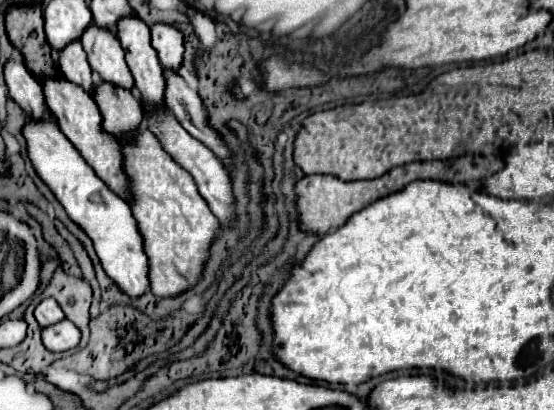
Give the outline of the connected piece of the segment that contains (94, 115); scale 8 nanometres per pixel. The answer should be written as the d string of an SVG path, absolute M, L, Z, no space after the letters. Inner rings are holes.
M52 77L52 79L40 79L44 89L44 103L50 109L50 113L56 117L62 133L74 143L74 147L82 153L82 157L90 163L90 167L96 171L96 175L112 187L114 193L118 193L122 199L128 199L128 179L122 171L122 157L120 157L120 145L118 141L102 129L102 117L98 111L98 105L94 99L90 99L90 93L82 91L82 87L76 87L74 83L66 81L64 77Z

